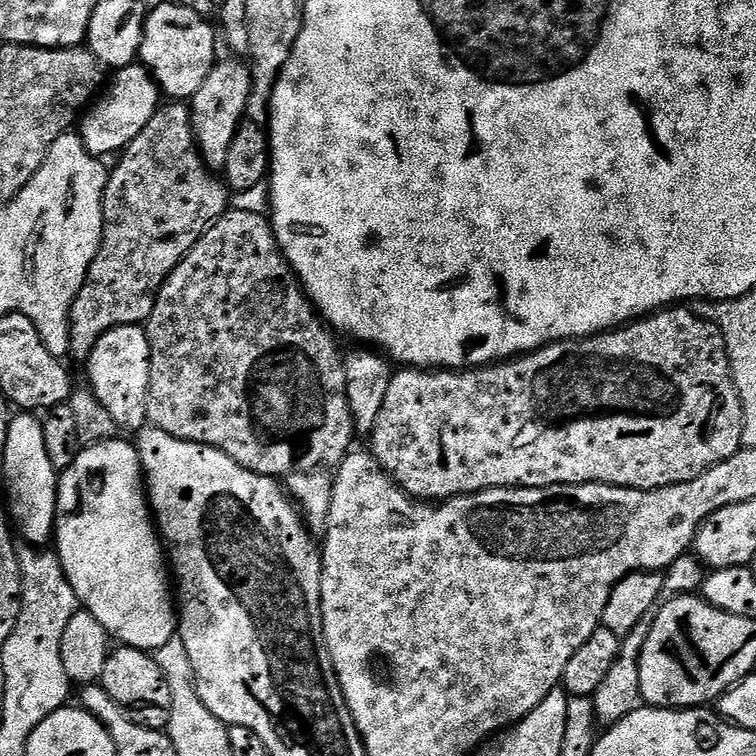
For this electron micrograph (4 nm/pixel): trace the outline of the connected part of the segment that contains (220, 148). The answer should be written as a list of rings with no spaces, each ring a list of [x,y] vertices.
[[[232,54],[227,55],[221,55],[217,59],[206,82],[202,82],[200,89],[190,98],[196,145],[200,148],[204,164],[217,174],[224,171],[230,146],[234,143],[234,134],[238,134],[238,126],[246,119],[248,99],[252,93],[251,67],[245,61],[244,64],[240,61],[243,59]]]

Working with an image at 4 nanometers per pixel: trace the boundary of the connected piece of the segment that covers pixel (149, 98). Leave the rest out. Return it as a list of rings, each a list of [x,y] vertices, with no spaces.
[[[127,64],[125,68],[115,69],[113,76],[116,77],[113,78],[112,85],[110,80],[103,95],[91,105],[92,113],[85,118],[84,125],[80,124],[78,128],[78,134],[84,139],[84,145],[91,156],[104,158],[107,157],[107,152],[116,154],[127,148],[129,142],[142,134],[142,126],[154,118],[156,109],[162,104],[160,86],[143,64]]]

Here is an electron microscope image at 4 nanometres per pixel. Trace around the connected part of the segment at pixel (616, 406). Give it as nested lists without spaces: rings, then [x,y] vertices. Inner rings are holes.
[[[673,306],[662,308],[659,312],[653,312],[650,316],[637,318],[623,326],[617,326],[607,332],[598,332],[594,336],[586,336],[574,340],[557,340],[555,344],[547,344],[545,348],[538,348],[535,352],[525,352],[523,356],[511,360],[489,364],[483,368],[466,368],[463,370],[429,370],[427,368],[414,368],[411,366],[401,367],[393,371],[390,391],[386,393],[386,399],[382,411],[378,413],[378,422],[374,422],[374,430],[370,437],[370,451],[377,462],[384,467],[384,473],[391,476],[392,481],[409,496],[425,502],[439,502],[449,500],[451,496],[465,496],[471,492],[485,492],[487,488],[549,488],[555,484],[612,484],[616,488],[637,488],[643,492],[649,492],[655,488],[674,486],[682,482],[690,482],[698,478],[706,470],[710,470],[715,464],[726,462],[735,452],[742,447],[742,422],[744,421],[744,407],[740,401],[740,395],[736,389],[736,383],[730,370],[730,358],[726,350],[726,338],[722,330],[716,325],[715,320],[703,320],[691,307]]]

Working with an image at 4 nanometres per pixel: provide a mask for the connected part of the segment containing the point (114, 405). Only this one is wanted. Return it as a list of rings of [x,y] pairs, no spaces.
[[[122,324],[102,334],[94,346],[90,358],[86,361],[88,380],[93,394],[114,414],[117,429],[124,428],[129,434],[135,434],[148,424],[148,391],[150,390],[150,342],[143,327],[134,324]]]

